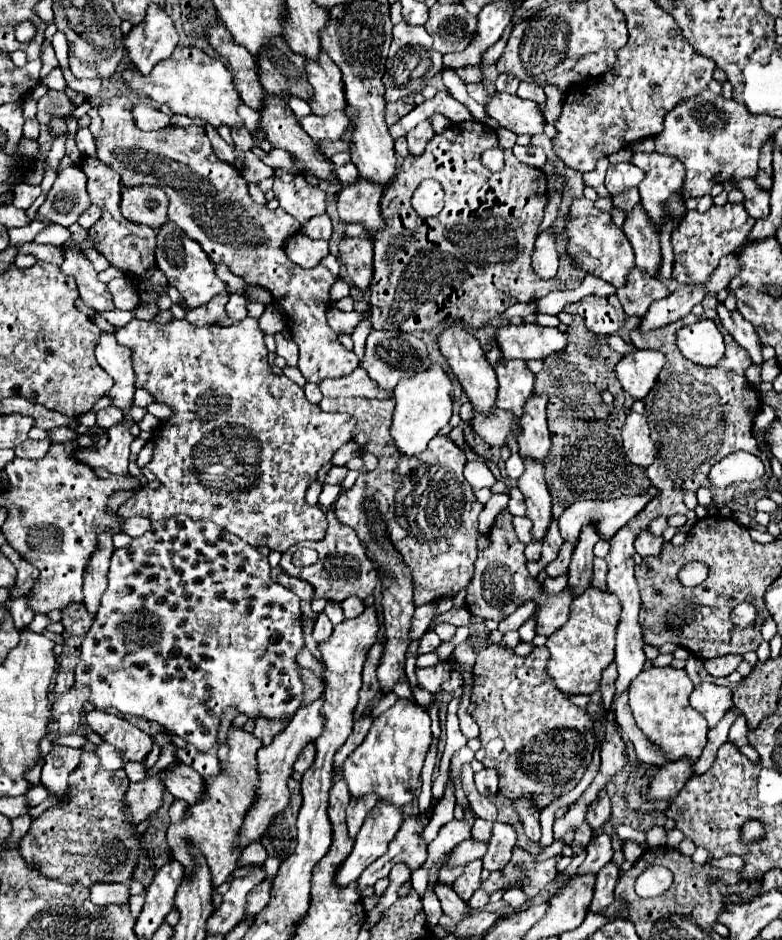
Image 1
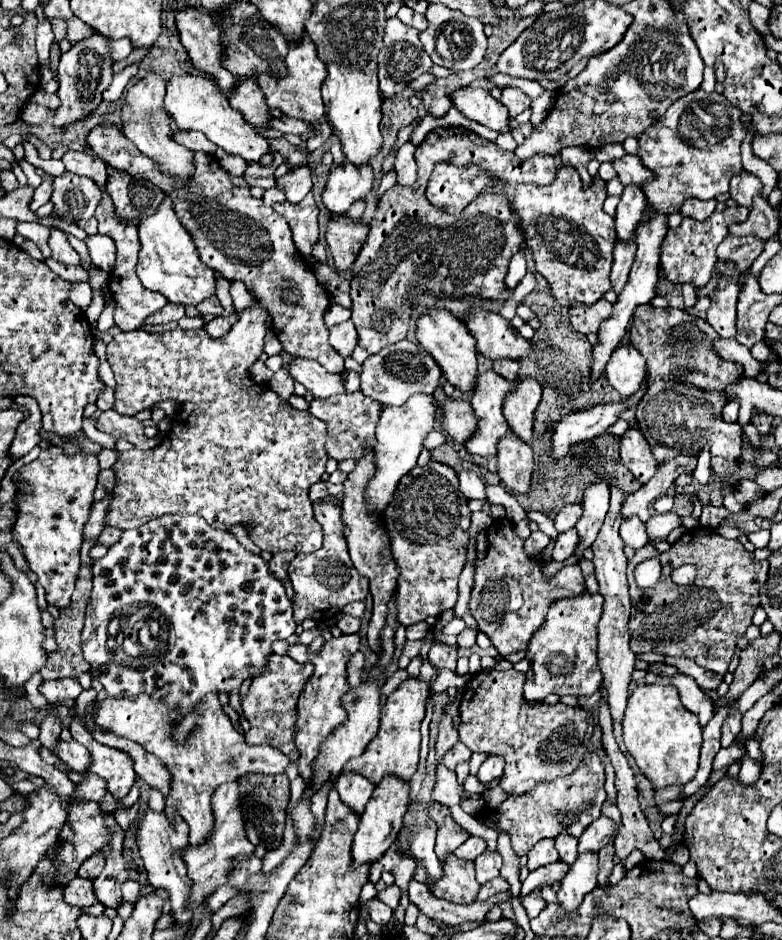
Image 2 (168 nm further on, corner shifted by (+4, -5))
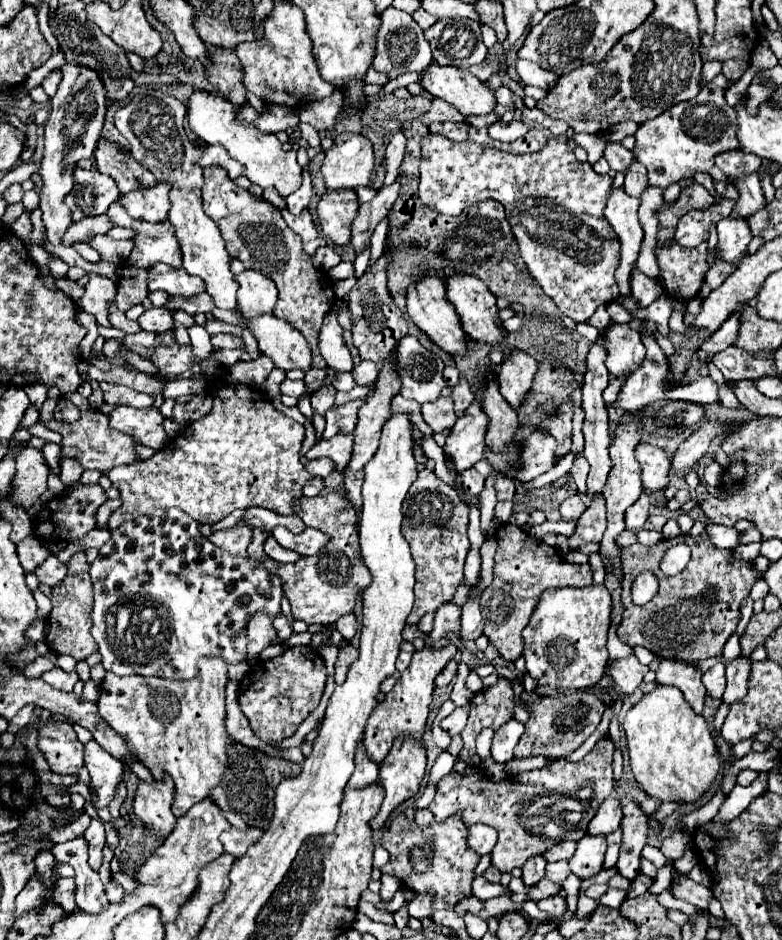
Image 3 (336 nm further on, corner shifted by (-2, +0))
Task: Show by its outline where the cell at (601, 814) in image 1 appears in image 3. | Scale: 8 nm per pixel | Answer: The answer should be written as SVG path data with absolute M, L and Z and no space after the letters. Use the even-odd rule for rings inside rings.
M605 737L577 763L561 759L561 761L551 763L551 765L537 769L537 771L509 775L501 783L493 783L483 771L479 773L477 767L469 767L457 759L453 771L437 783L437 793L429 805L429 811L435 815L435 821L443 821L443 819L449 819L451 815L459 815L467 827L477 825L477 823L491 825L499 833L499 841L497 841L495 851L493 851L495 867L501 873L511 873L511 869L523 867L523 863L531 855L537 855L537 853L551 849L561 839L563 841L579 841L585 837L587 823L589 823L591 815L599 809L599 803L603 803L603 799L607 799L613 791L613 771L611 771L613 751L615 751L613 741L609 737ZM583 787L591 787L593 793L591 793L591 799L587 805L587 815L583 815L581 823L573 825L573 833L559 835L559 837L543 837L543 835L535 835L533 831L529 831L529 827L525 827L523 815L521 815L521 809L525 803L535 801L537 795L541 795L545 799L553 799L553 793L573 797Z

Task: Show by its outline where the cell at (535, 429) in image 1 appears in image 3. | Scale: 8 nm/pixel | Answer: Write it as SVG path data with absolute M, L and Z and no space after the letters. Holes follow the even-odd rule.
M523 351L511 353L499 367L497 373L499 391L515 411L523 405L525 397L529 395L535 373L537 373L537 361Z

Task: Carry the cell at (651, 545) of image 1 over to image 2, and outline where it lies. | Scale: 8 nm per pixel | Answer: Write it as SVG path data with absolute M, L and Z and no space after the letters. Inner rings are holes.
M629 516L623 520L621 524L621 530L619 530L625 546L631 546L631 548L643 548L647 542L649 542L649 536L645 532L645 524L639 520L639 516Z

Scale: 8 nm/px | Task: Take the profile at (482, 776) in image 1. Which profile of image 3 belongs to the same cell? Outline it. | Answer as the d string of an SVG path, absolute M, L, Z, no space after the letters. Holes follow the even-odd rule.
M515 719L507 721L499 731L495 731L493 745L491 745L491 757L497 763L507 763L513 759L513 749L519 741L519 735L523 733L523 725Z

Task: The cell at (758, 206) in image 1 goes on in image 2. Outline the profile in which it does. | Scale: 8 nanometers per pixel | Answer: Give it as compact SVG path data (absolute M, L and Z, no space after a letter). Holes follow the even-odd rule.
M741 170L739 174L735 174L731 178L731 186L729 186L729 194L731 198L739 204L739 206L745 206L745 208L751 208L751 200L753 196L761 190L761 182L755 174L747 172L747 170Z

